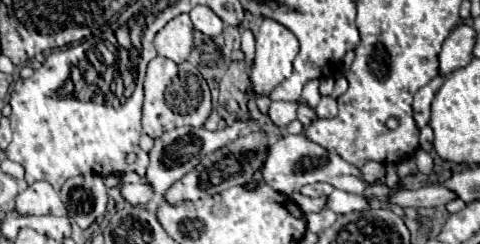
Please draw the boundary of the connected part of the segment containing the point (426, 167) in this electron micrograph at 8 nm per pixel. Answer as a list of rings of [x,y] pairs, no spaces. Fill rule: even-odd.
[[[417,149],[415,155],[413,155],[413,159],[415,159],[415,163],[417,163],[417,167],[419,167],[421,173],[429,175],[433,171],[433,159],[431,159],[431,155],[425,149]]]

